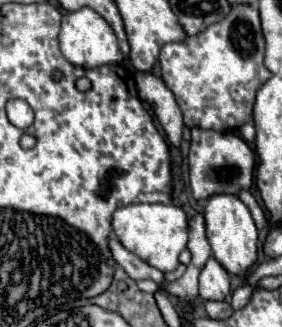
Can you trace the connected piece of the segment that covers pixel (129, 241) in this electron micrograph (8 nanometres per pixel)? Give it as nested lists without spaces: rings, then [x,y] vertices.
[[[129,204],[113,214],[113,232],[117,240],[141,260],[161,272],[171,272],[179,266],[179,254],[187,246],[187,216],[173,204]]]

